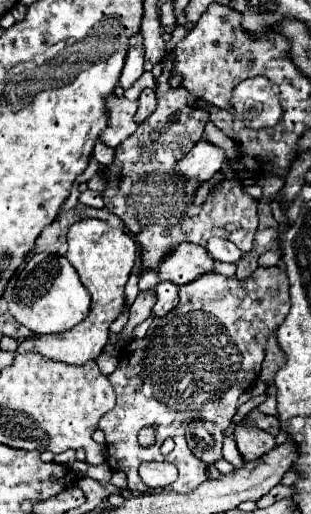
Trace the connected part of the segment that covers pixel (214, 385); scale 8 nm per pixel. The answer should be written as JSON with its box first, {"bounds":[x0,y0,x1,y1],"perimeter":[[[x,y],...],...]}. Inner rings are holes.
{"bounds":[98,267,288,493],"perimeter":[[[258,267],[248,281],[238,281],[236,277],[224,277],[218,273],[206,273],[204,277],[198,277],[180,287],[180,305],[174,307],[166,317],[154,317],[144,339],[132,339],[120,349],[118,367],[108,377],[116,393],[116,405],[100,419],[98,429],[102,429],[106,435],[108,465],[114,471],[126,473],[128,489],[140,493],[188,493],[208,479],[208,465],[194,457],[186,445],[186,427],[194,419],[208,419],[220,429],[230,427],[232,417],[236,415],[238,397],[250,387],[254,379],[258,379],[264,361],[264,347],[270,335],[276,333],[278,325],[286,319],[288,309],[288,277],[280,267]],[[144,427],[154,427],[156,431],[156,443],[148,449],[142,449],[136,441],[140,429]],[[166,437],[172,437],[176,447],[168,457],[162,457],[160,445]],[[144,461],[170,461],[178,467],[180,475],[172,485],[164,489],[150,489],[140,481],[138,475],[138,465]]]}

